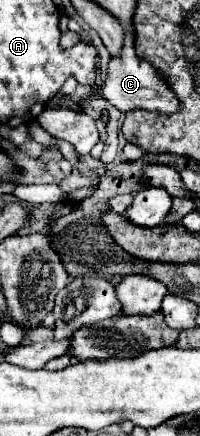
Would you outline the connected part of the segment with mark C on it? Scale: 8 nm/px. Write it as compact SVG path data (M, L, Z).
M126 34L126 38L124 38L124 48L122 48L120 56L110 60L108 78L106 78L106 84L100 88L100 92L120 112L144 108L148 112L168 114L168 112L178 112L178 108L182 108L178 104L178 96L174 96L174 92L170 92L170 84L166 84L166 80L162 80L162 76L158 76L158 70L154 66L146 64L146 60L136 56L134 48L130 46L130 34Z

